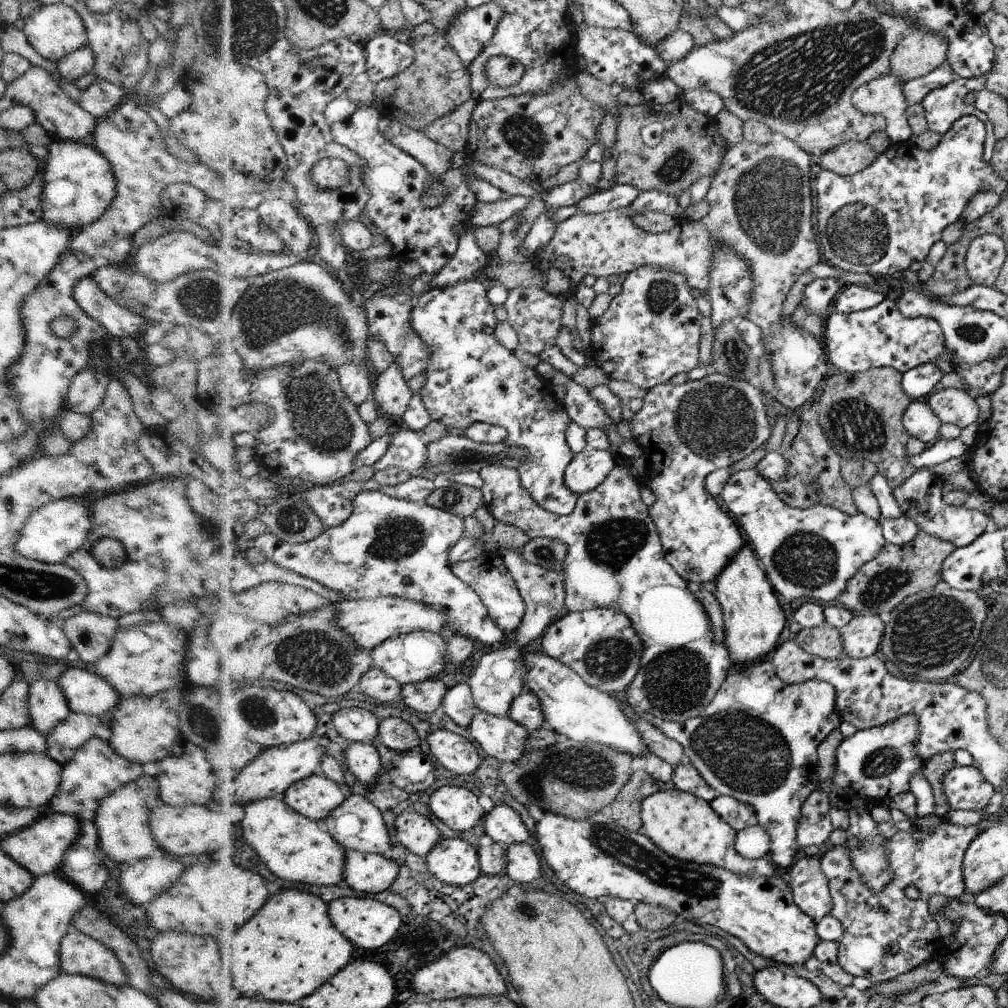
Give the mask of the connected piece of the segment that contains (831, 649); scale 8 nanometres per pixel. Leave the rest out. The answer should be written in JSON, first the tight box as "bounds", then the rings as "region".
{"bounds":[793,624,844,659],"region":[[[828,624],[816,628],[802,628],[793,641],[801,645],[807,653],[824,659],[838,659],[844,655],[839,629]]]}

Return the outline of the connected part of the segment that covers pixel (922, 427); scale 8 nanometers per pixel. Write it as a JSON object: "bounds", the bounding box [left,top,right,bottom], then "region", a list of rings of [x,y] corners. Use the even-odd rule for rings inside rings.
{"bounds":[904,400,941,445],"region":[[[920,400],[909,404],[904,414],[906,432],[911,437],[924,442],[925,445],[936,442],[940,438],[941,419],[933,409]]]}

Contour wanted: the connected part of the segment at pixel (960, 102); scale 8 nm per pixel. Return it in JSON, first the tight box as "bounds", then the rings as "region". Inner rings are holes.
{"bounds":[921,75,997,162],"region":[[[987,75],[970,79],[957,77],[954,82],[949,82],[945,87],[929,92],[921,102],[927,128],[936,134],[944,135],[963,116],[974,115],[983,120],[985,128],[988,130],[984,154],[986,162],[989,162],[992,153],[996,150],[997,138],[993,124],[985,112],[978,110],[974,105],[966,104],[966,96],[970,92],[986,89],[988,82]]]}

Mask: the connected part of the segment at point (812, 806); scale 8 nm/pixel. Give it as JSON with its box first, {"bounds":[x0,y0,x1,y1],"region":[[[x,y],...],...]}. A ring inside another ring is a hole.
{"bounds":[797,788,833,849],"region":[[[817,788],[809,795],[804,804],[800,827],[797,829],[797,843],[803,849],[806,846],[827,846],[830,833],[833,831],[829,815],[831,804],[826,792]]]}

